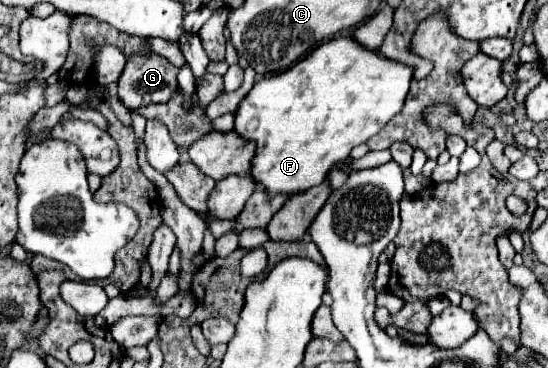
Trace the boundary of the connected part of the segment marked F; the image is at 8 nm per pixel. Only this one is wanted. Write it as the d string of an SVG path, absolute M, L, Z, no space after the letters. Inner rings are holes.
M338 37L322 43L314 49L314 53L298 61L288 71L256 81L250 93L240 101L234 119L234 131L242 139L256 141L256 153L250 167L254 183L266 189L268 199L276 195L292 197L320 185L332 167L346 161L356 145L374 137L402 109L412 73L412 67L362 49L362 45L358 45L352 37Z

